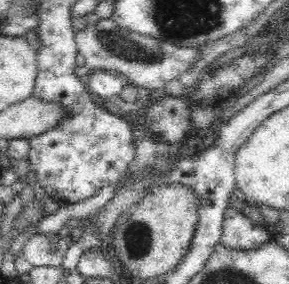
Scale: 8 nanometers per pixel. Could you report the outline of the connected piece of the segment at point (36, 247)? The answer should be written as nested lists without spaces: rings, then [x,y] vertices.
[[[35,233],[21,254],[32,267],[60,267],[70,245],[58,233]]]

